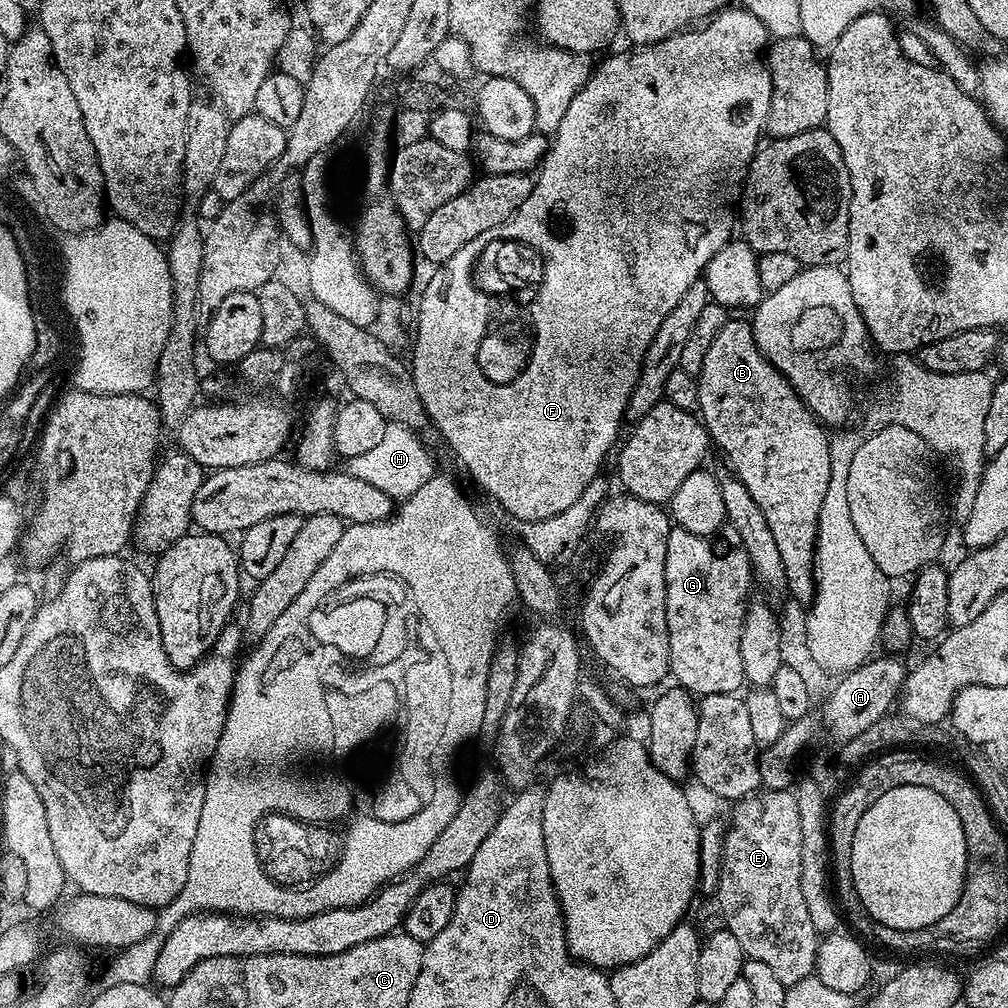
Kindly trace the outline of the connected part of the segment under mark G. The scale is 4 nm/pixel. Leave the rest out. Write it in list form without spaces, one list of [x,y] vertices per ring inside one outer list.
[[[728,526],[723,529],[722,537],[724,541],[720,545],[715,544],[712,536],[699,536],[690,534],[690,530],[669,527],[668,537],[666,538],[666,630],[668,631],[668,666],[671,675],[676,675],[675,683],[684,691],[692,693],[693,697],[699,698],[709,696],[710,694],[726,694],[727,692],[736,694],[741,691],[740,684],[745,683],[744,671],[742,670],[742,650],[740,649],[740,639],[742,638],[742,622],[744,621],[744,610],[749,603],[748,587],[754,584],[752,574],[752,565],[748,562],[746,550],[739,544],[740,536],[732,527]]]

